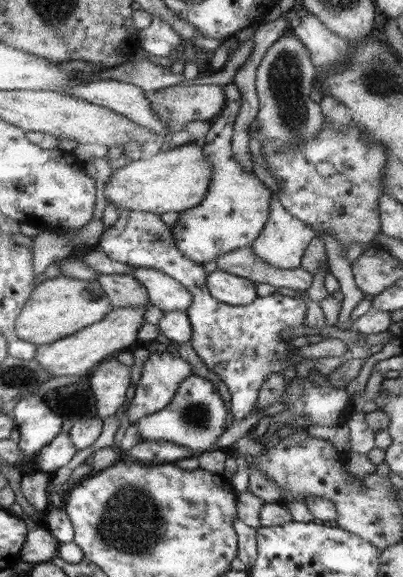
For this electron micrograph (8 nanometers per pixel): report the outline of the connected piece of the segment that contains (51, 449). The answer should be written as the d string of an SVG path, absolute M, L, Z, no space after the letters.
M61 431L39 452L35 460L35 468L38 471L54 473L62 466L66 466L76 451L77 448L70 435Z

